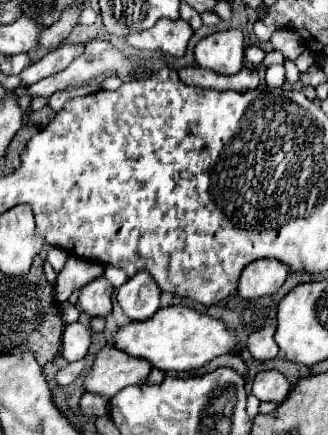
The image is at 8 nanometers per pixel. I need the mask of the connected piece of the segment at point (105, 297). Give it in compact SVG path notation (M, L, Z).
M99 277L99 279L87 283L87 287L81 289L79 307L89 317L107 317L113 309L113 305L111 305L113 291L115 291L113 285L105 277Z

